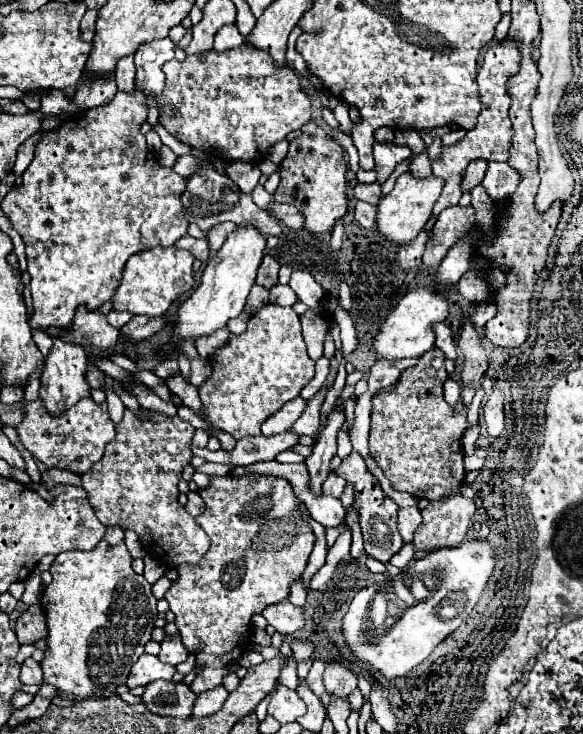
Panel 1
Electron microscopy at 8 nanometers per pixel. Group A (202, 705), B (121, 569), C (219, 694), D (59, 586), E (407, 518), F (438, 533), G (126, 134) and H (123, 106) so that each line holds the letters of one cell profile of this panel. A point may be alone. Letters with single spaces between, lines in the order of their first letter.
A C
B D
E
F
G H

